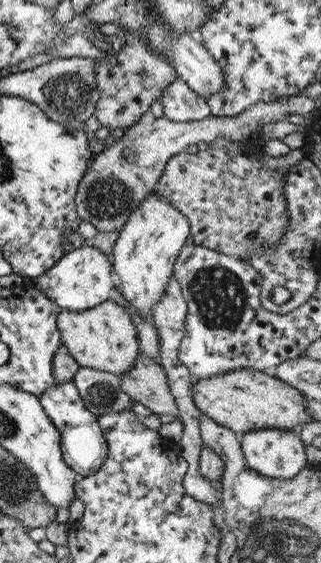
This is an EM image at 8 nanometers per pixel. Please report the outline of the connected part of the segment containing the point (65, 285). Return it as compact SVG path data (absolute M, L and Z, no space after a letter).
M80 246L62 254L52 267L34 278L33 283L36 290L44 293L61 310L86 311L109 299L115 283L112 272L110 259L104 253L100 253L96 247Z

